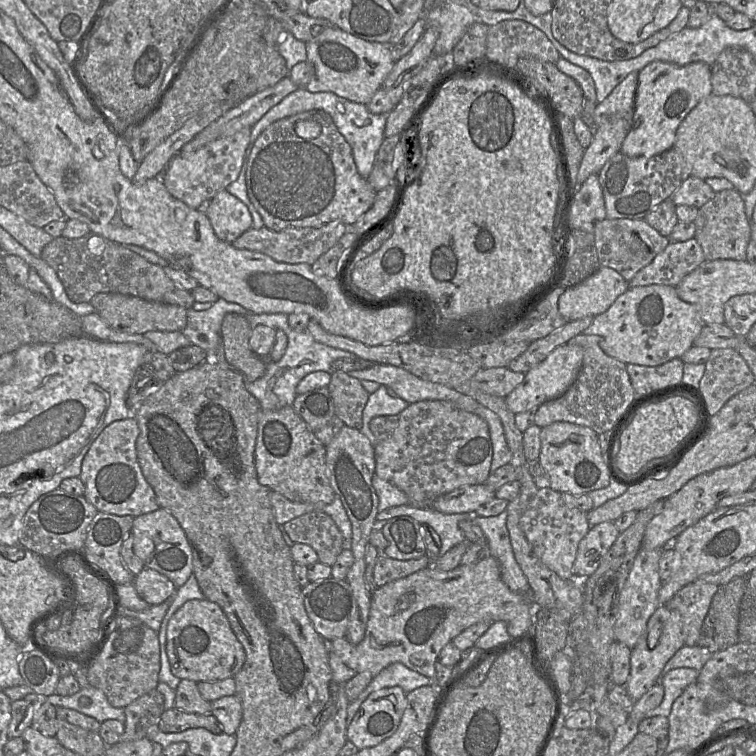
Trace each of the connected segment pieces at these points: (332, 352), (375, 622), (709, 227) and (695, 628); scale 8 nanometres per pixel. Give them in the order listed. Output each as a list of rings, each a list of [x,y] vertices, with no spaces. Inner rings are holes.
[[[248,314],[247,320],[252,328],[258,325],[280,329],[287,335],[287,347],[282,358],[266,365],[265,374],[252,382],[245,381],[246,389],[258,400],[262,411],[276,411],[286,406],[292,406],[297,396],[298,383],[308,374],[315,371],[326,371],[332,374],[332,363],[340,358],[356,358],[352,352],[333,348],[316,341],[308,330],[296,331],[288,324],[288,315]]]
[[[489,555],[476,564],[459,565],[450,571],[441,571],[430,564],[429,567],[419,570],[409,576],[388,582],[383,586],[375,588],[374,590],[372,590],[371,593],[371,606],[370,606],[369,618],[367,621],[365,636],[363,640],[356,645],[348,641],[346,637],[336,638],[332,641],[327,641],[327,642],[329,642],[329,653],[336,654],[347,667],[354,670],[356,673],[369,672],[373,677],[375,677],[387,666],[396,662],[400,662],[404,664],[406,667],[408,667],[409,669],[428,677],[431,680],[431,687],[433,687],[435,690],[438,690],[440,686],[437,684],[436,671],[435,671],[435,663],[437,661],[438,655],[442,650],[442,648],[447,643],[452,641],[453,638],[459,635],[463,630],[479,622],[504,621],[507,624],[507,630],[509,635],[518,636],[523,632],[525,632],[526,630],[528,630],[529,628],[534,628],[535,613],[536,613],[536,606],[532,602],[532,595],[519,594],[510,590],[509,587],[503,582],[501,578],[501,570],[500,570],[499,562],[495,557]],[[401,602],[407,602],[409,603],[409,606],[404,610],[400,610]]]
[[[735,189],[715,193],[698,211],[694,221],[695,239],[700,244],[706,261],[717,259],[746,260],[750,238],[750,225],[745,215],[744,202]]]
[[[695,581],[683,587],[664,604],[680,613],[683,639],[686,646],[699,644],[704,619],[718,589],[717,584]]]

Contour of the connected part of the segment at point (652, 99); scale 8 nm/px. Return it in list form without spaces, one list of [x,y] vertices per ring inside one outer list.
[[[654,61],[639,72],[632,127],[621,146],[630,158],[652,157],[674,147],[676,132],[690,111],[711,95],[711,67],[704,62],[684,66]]]

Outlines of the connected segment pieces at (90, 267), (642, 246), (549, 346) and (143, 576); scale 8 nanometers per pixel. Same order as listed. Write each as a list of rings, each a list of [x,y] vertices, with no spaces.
[[[92,232],[75,239],[62,235],[54,238],[44,247],[40,258],[56,271],[67,296],[75,303],[88,303],[98,293],[130,295],[148,301],[178,305],[185,309],[192,308],[195,303],[191,292],[172,281],[163,267]]]
[[[604,219],[594,226],[595,247],[600,266],[617,271],[627,282],[670,243],[644,219]]]
[[[584,317],[568,321],[549,335],[530,343],[525,352],[512,360],[508,368],[515,372],[527,373],[541,363],[555,348],[567,343],[571,338],[583,333],[594,317]]]
[[[146,568],[134,577],[133,585],[139,596],[149,605],[158,605],[174,596],[177,587],[165,575]]]

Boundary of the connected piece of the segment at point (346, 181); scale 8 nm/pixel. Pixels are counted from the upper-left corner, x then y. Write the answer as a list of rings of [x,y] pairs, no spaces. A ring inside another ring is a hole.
[[[305,111],[268,126],[252,148],[246,187],[265,227],[273,231],[319,227],[330,222],[353,225],[370,209],[377,193],[359,174],[351,146],[325,111]],[[302,121],[319,123],[320,135],[314,139],[297,136],[295,127]]]

